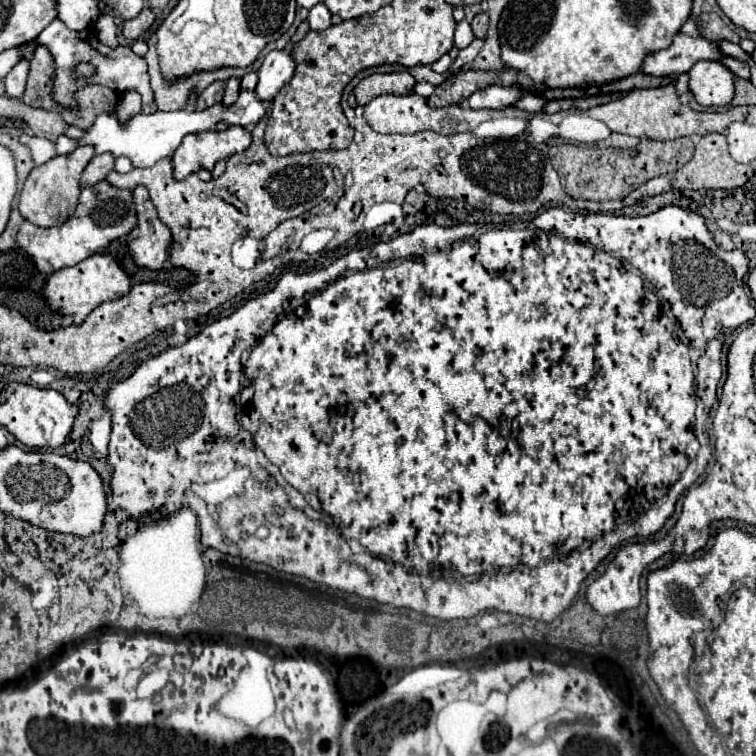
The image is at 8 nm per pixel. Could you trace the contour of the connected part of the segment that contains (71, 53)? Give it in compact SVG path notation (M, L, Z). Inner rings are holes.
M55 19L47 29L41 31L41 35L37 37L37 43L45 45L57 65L55 71L55 85L53 85L53 97L55 101L73 107L73 93L75 89L79 89L79 85L89 85L89 83L97 83L97 85L109 85L115 93L125 93L125 91L137 91L141 95L141 111L143 113L155 113L157 105L153 99L153 93L149 89L149 75L147 75L147 63L143 57L137 57L129 47L117 47L117 49L109 49L105 45L99 43L95 29L85 29L85 31L71 31L63 25L63 21ZM79 63L91 63L95 67L93 75L79 75L75 69Z

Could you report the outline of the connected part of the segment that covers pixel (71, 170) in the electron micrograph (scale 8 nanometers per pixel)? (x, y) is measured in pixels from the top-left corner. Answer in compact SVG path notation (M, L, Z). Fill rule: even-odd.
M79 145L75 151L67 155L55 155L51 161L35 167L29 173L21 191L21 199L19 199L21 215L37 227L55 227L65 223L79 205L81 175L93 157L95 157L93 145Z

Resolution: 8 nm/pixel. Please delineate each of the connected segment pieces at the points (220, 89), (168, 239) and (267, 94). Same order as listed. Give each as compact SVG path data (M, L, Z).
M215 81L211 83L207 89L201 91L201 95L197 97L197 109L203 111L215 103L221 103L223 99L223 93L225 93L225 81Z
M145 185L133 189L139 221L137 227L129 233L127 245L137 265L147 269L161 269L163 263L169 259L173 237L167 225L163 225L157 217L157 211L151 203L149 191Z
M273 49L267 53L259 73L259 83L257 83L257 95L261 101L273 101L273 97L285 87L295 73L295 57L291 49Z

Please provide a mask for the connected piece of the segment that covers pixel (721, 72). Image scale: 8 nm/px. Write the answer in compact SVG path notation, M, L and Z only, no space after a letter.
M697 61L689 71L689 87L701 105L729 105L735 97L735 75L719 61Z

